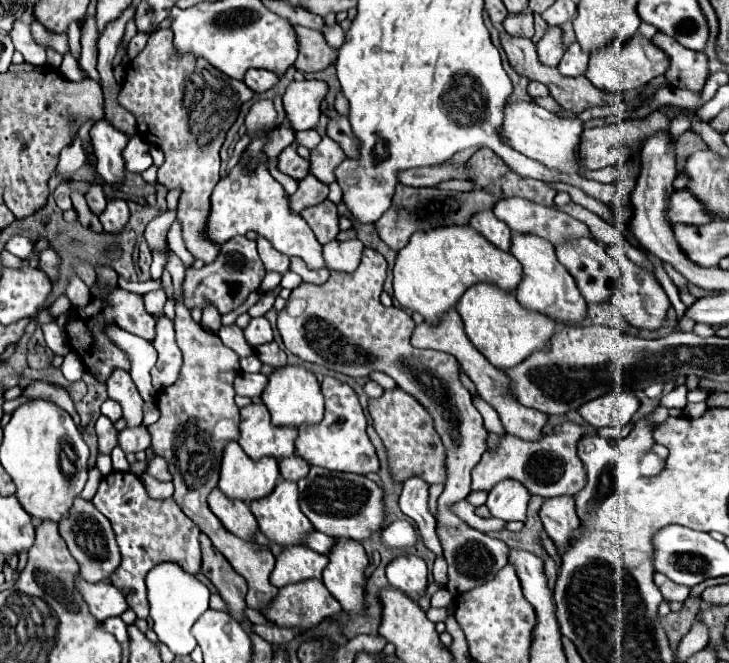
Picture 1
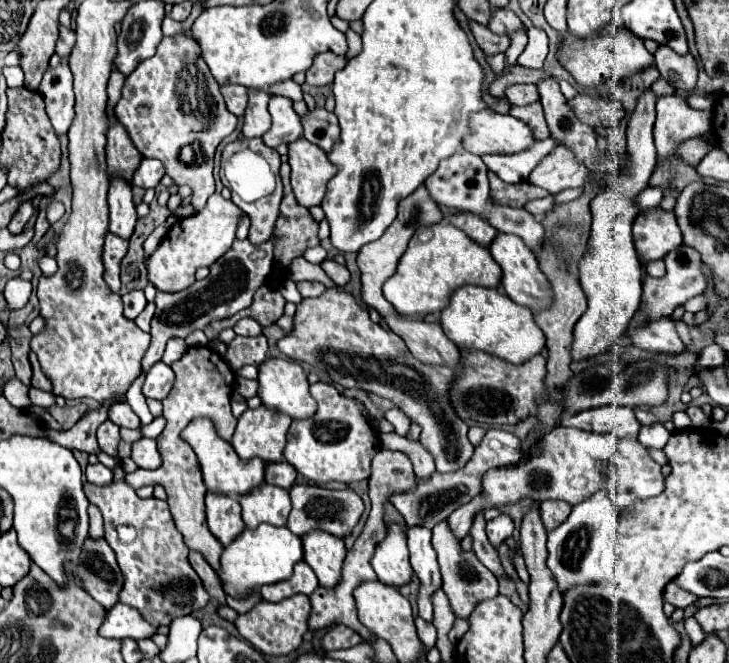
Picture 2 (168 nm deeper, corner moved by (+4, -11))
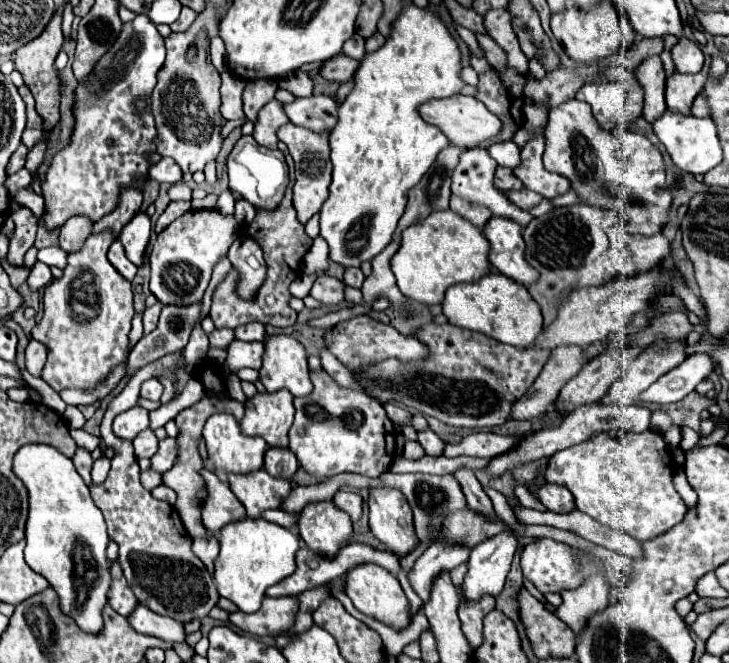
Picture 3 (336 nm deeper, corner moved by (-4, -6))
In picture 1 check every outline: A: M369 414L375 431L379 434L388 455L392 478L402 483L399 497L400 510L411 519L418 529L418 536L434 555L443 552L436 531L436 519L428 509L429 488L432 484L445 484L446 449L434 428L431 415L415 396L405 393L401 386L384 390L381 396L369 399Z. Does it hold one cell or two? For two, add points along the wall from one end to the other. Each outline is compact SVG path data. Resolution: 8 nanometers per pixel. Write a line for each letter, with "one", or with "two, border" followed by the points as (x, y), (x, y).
A: two, border (403, 483), (410, 474), (415, 474), (429, 485)

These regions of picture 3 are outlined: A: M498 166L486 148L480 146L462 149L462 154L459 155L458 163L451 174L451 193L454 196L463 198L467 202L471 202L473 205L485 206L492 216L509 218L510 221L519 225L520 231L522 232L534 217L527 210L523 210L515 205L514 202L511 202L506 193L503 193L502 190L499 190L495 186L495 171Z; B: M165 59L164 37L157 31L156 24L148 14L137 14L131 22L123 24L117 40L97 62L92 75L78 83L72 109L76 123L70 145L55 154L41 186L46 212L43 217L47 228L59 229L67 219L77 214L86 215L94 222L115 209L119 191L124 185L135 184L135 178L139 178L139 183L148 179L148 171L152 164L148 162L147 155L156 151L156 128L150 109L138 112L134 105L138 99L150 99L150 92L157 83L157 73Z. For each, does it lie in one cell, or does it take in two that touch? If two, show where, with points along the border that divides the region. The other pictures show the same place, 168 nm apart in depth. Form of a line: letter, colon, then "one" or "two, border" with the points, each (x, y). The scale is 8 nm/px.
A: one
B: one

